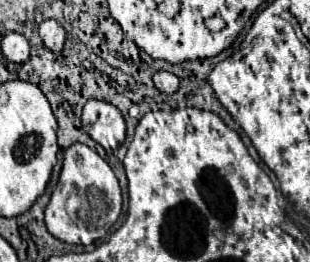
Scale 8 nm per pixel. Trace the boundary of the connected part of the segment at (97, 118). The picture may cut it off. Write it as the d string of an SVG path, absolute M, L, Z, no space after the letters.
M89 100L83 106L81 124L83 124L83 130L105 150L115 150L125 140L123 116L109 102Z

